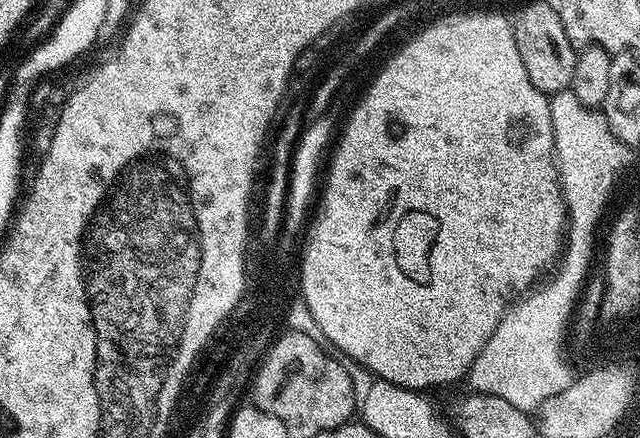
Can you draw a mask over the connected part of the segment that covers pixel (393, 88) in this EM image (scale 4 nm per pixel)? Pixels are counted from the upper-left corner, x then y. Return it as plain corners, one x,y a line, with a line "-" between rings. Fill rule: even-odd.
467,17
464,21
443,23
442,29
428,31
427,37
421,35
418,43
394,62
394,69
388,70
385,78
380,78
378,86
373,87
370,102
364,103
361,111
356,111
354,125
348,127
347,137
339,140
332,155
324,196
320,199
316,220
308,231
304,260
302,257
298,263
298,291
304,294
304,303
317,329
337,347
335,350
341,356
349,355
354,362
373,371
371,374
375,378
385,379
399,387
428,389
424,387
444,387
459,379
461,382
486,341
490,341
500,318
513,300
523,296
557,262
566,231
566,208
556,174
549,96
530,85
522,57
518,57
518,45
512,43
511,26
500,19
486,18
490,17
-
404,211
432,211
432,215
440,219
440,247
444,247
444,251
440,251
436,275
432,275
428,283
412,283
412,279
404,279
404,275
400,275
400,267
396,267
396,259
392,259
392,231
396,231
396,219
400,219

